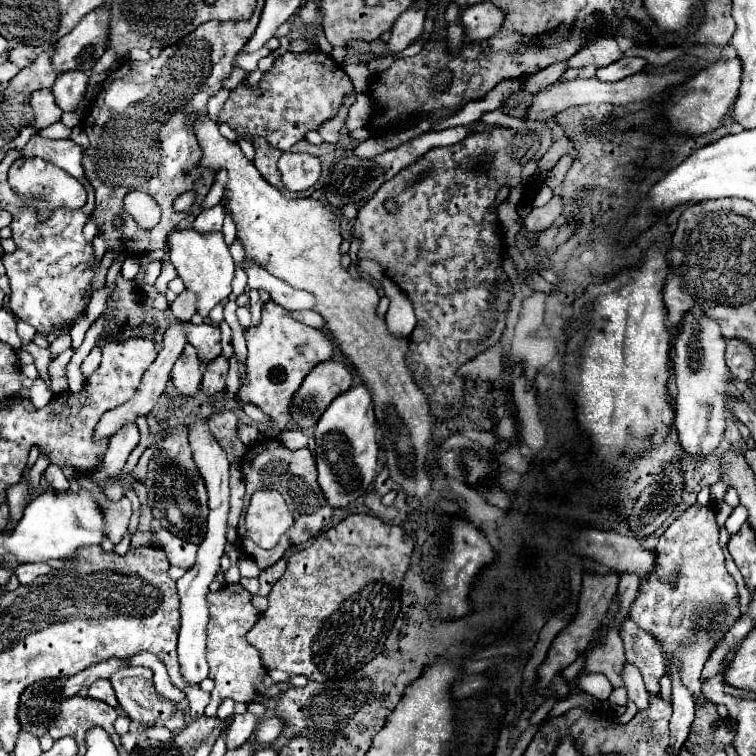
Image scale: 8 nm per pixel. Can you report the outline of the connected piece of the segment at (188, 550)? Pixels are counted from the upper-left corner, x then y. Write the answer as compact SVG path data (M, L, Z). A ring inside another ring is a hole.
M158 529L158 531L156 531L156 537L158 537L156 543L158 543L160 549L168 555L170 565L182 567L182 569L190 569L190 567L194 565L196 551L198 551L196 545L186 543L186 541L174 537L174 535L168 533L166 529Z

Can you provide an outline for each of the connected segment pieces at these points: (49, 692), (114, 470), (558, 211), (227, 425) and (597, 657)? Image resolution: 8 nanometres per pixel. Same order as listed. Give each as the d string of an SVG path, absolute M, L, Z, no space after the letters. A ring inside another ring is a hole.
M38 681L30 685L22 697L20 697L20 709L18 719L24 731L34 733L36 737L48 733L50 723L54 723L54 715L58 713L58 707L62 703L62 697L58 695L60 681Z
M128 423L128 427L124 427L122 431L118 431L108 445L108 451L104 455L102 467L106 469L108 475L116 477L124 467L128 455L134 451L134 447L138 445L140 433L138 433L138 425L136 423Z
M556 193L544 207L540 209L532 209L532 213L524 219L524 225L528 231L532 233L540 233L544 229L548 229L560 215L562 215L562 195Z
M222 411L208 417L207 424L220 447L226 451L226 457L230 461L240 461L246 451L246 445L238 439L234 429L238 427L238 417L232 411Z
M612 627L604 633L604 643L596 645L586 659L584 673L602 673L614 687L622 687L622 669L626 665L624 645L618 635L618 629Z

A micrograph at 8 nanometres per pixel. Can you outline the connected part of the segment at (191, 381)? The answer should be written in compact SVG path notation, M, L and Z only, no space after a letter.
M186 343L184 353L178 357L172 369L172 381L176 389L184 397L194 397L202 383L202 365L198 365L198 357L194 355L194 347Z

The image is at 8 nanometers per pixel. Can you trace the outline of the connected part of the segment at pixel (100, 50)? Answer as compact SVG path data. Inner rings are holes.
M100 7L88 13L66 37L56 43L52 65L56 73L88 71L106 51L110 9Z

